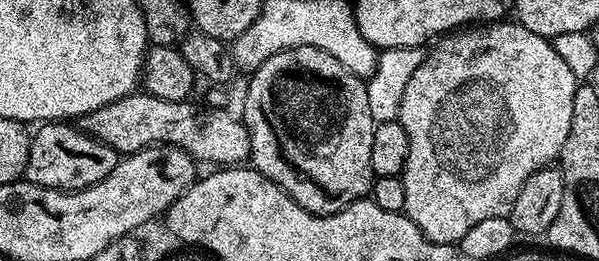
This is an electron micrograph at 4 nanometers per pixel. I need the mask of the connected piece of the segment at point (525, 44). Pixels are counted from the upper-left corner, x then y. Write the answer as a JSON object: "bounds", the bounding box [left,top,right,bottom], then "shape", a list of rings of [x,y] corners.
{"bounds":[398,19,578,245],"shape":[[[501,19],[495,23],[480,23],[475,27],[464,27],[459,31],[453,31],[435,42],[432,54],[425,56],[420,62],[418,71],[410,75],[410,83],[406,83],[406,91],[402,91],[400,100],[400,112],[398,119],[406,131],[406,139],[409,140],[410,155],[406,155],[406,167],[400,174],[400,182],[406,187],[406,203],[404,212],[409,219],[417,225],[434,243],[452,245],[459,243],[462,235],[470,231],[482,219],[494,219],[495,217],[508,217],[514,207],[514,199],[518,199],[518,191],[522,191],[522,183],[530,179],[534,171],[551,166],[559,158],[562,147],[566,143],[566,135],[570,135],[570,119],[574,115],[574,91],[578,84],[578,78],[570,67],[554,51],[551,40],[542,35],[534,35],[526,26],[512,19]]]}

